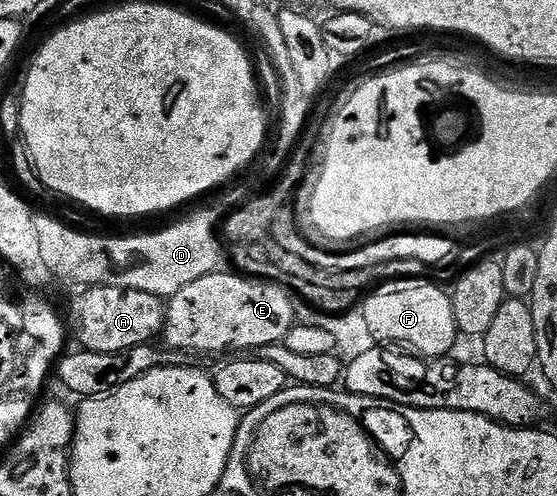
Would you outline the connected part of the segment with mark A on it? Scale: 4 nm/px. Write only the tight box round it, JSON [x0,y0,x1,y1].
[65,286,167,354]

